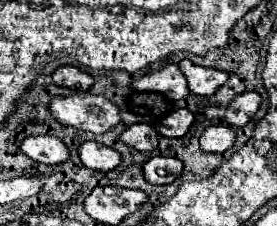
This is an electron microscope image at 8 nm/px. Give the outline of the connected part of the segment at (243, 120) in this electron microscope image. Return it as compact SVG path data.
M244 91L236 95L226 107L226 121L232 127L244 127L260 107L260 95L256 91Z

